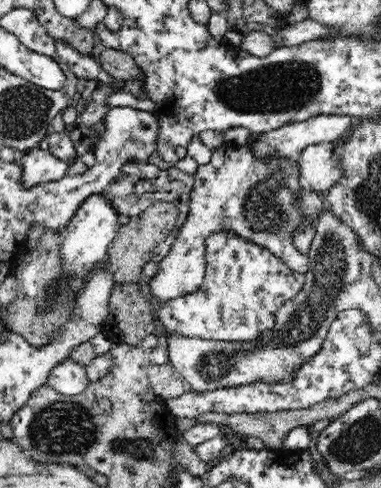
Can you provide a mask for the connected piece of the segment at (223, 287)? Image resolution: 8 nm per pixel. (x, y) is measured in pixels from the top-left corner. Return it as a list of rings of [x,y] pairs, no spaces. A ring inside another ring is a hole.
[[[216,230],[215,236],[206,239],[206,273],[203,284],[192,293],[163,302],[156,310],[157,318],[162,322],[167,335],[216,339],[218,341],[252,341],[260,333],[272,329],[277,311],[285,301],[296,297],[304,285],[305,274],[298,273],[286,265],[266,248],[262,248],[244,238],[234,236],[233,230]]]

